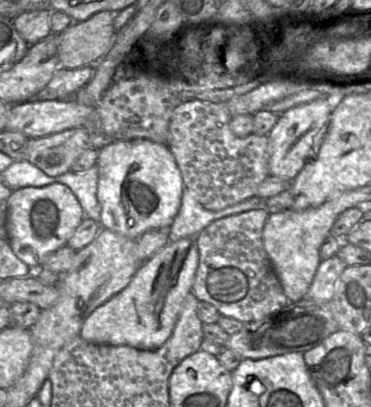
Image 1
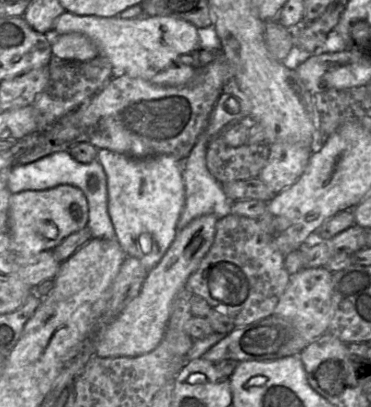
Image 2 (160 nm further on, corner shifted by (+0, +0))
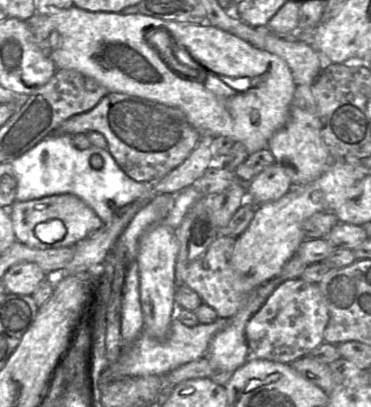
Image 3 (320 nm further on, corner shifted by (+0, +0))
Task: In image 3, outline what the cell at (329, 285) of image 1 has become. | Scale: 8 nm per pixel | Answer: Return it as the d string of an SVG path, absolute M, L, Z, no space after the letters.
M301 278L286 280L246 325L245 336L250 356L291 364L324 342L328 322L328 308L318 284L305 282Z

